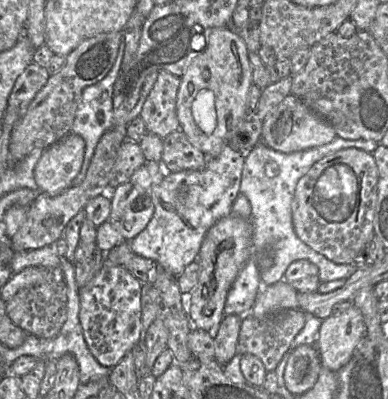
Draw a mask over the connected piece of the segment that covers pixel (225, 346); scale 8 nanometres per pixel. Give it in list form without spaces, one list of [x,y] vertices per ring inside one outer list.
[[[225,315],[218,329],[214,333],[210,333],[214,337],[215,360],[223,367],[237,353],[240,325],[240,316]]]

